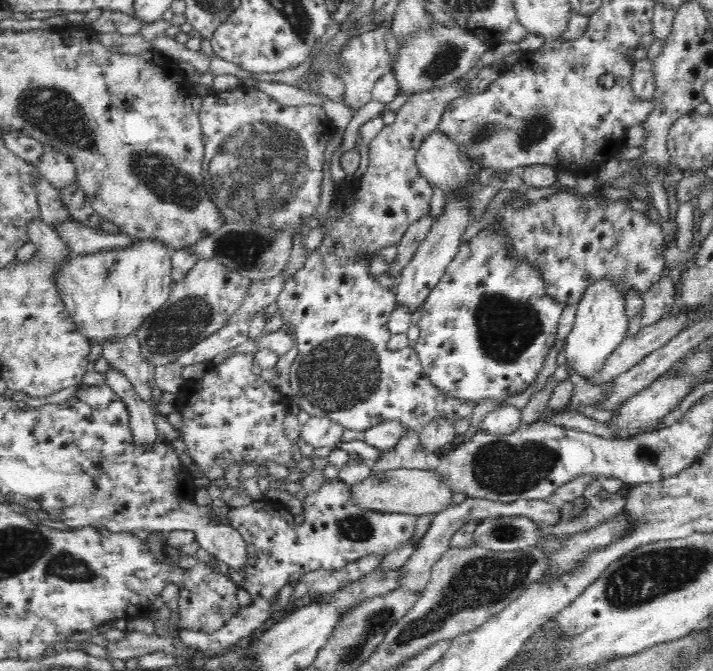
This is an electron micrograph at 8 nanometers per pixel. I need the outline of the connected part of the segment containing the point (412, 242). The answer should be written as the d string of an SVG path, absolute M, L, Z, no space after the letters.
M428 214L428 216L422 216L420 220L408 228L405 235L396 244L396 258L394 258L394 262L389 264L388 271L384 273L383 277L390 276L392 280L396 280L402 274L402 270L414 258L414 254L416 254L420 243L426 238L428 232L430 232L432 224L433 219Z

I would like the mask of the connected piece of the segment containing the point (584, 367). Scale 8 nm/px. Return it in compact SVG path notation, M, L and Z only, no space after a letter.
M596 280L594 284L590 284L578 304L573 329L566 338L565 365L572 373L582 377L586 383L590 383L603 372L612 352L615 352L627 336L628 321L625 314L625 297L613 282Z

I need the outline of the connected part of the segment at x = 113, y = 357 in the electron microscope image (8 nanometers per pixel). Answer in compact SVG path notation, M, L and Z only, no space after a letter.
M130 334L126 338L104 344L103 357L110 366L126 377L132 384L134 393L144 403L152 404L150 380L155 372L155 367L145 360L136 334Z

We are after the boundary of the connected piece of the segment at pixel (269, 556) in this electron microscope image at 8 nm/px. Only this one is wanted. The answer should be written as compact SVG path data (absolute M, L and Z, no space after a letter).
M338 478L329 480L316 492L304 496L304 499L306 501L305 520L298 525L294 522L294 515L289 512L284 504L268 498L254 501L249 506L242 506L242 508L224 510L228 524L239 529L246 545L246 558L241 566L241 575L243 576L243 586L241 588L250 593L252 603L246 607L240 606L239 612L230 620L224 622L221 627L218 627L218 630L209 633L186 629L180 631L179 637L189 650L190 648L204 652L230 650L249 642L250 636L254 634L253 630L260 629L260 626L273 613L274 600L281 588L290 583L290 574L300 572L303 575L320 570L320 568L324 568L324 571L334 571L334 562L336 562L336 566L340 564L340 568L344 568L348 564L360 560L360 558L366 558L366 556L390 554L390 552L398 551L402 546L406 546L408 540L413 538L415 531L418 529L416 524L418 516L414 514L379 512L379 510L361 508L357 504L354 493L350 491L350 487Z

